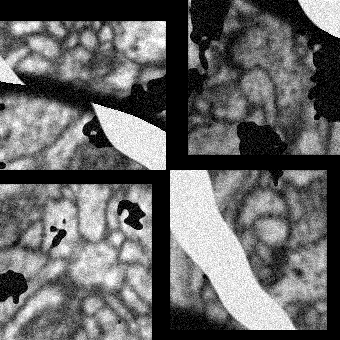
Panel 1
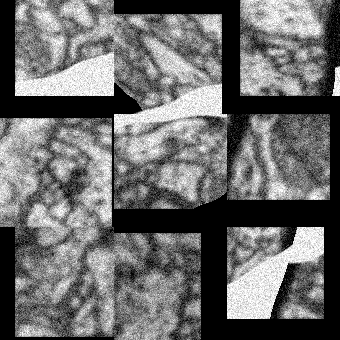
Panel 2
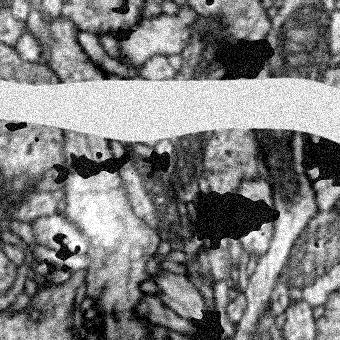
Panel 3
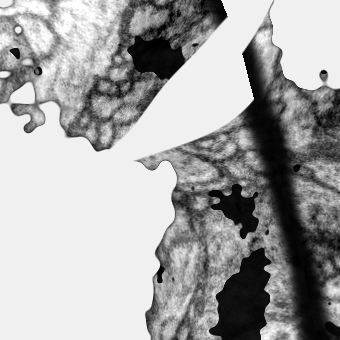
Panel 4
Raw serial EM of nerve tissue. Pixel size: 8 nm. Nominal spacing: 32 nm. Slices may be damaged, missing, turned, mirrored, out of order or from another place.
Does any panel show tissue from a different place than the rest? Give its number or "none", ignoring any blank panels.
3

